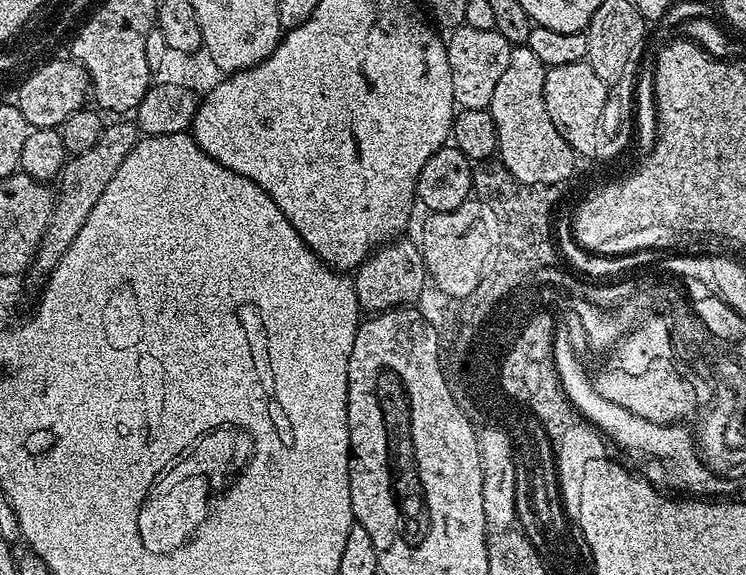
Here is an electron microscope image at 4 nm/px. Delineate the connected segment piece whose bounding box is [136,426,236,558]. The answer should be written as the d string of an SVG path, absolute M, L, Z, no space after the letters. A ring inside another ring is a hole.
M228 426L204 433L153 483L136 519L138 538L142 538L144 548L153 557L168 558L175 553L172 552L175 548L183 549L208 516L208 495L212 488L219 489L225 483L224 475L236 448L232 435L233 429Z

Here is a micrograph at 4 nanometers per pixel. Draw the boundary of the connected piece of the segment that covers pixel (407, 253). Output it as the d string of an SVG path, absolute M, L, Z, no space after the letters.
M400 238L379 247L355 271L353 284L356 297L365 313L375 314L391 308L408 306L423 295L428 282L424 256L415 241L404 239Z

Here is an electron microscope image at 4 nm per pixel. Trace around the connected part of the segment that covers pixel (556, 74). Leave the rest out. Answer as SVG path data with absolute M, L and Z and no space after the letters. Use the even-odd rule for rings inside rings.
M586 62L554 66L544 74L544 97L546 98L546 114L550 114L550 122L558 126L558 134L566 138L566 142L581 157L596 155L596 144L600 136L600 119L602 110L610 95L610 85Z

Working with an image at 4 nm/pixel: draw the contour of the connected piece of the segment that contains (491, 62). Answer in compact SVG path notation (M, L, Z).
M461 26L451 33L446 40L448 61L450 62L450 78L454 86L454 98L460 108L478 110L487 108L494 98L494 90L510 63L510 54L514 45L495 28L490 30L474 30Z

